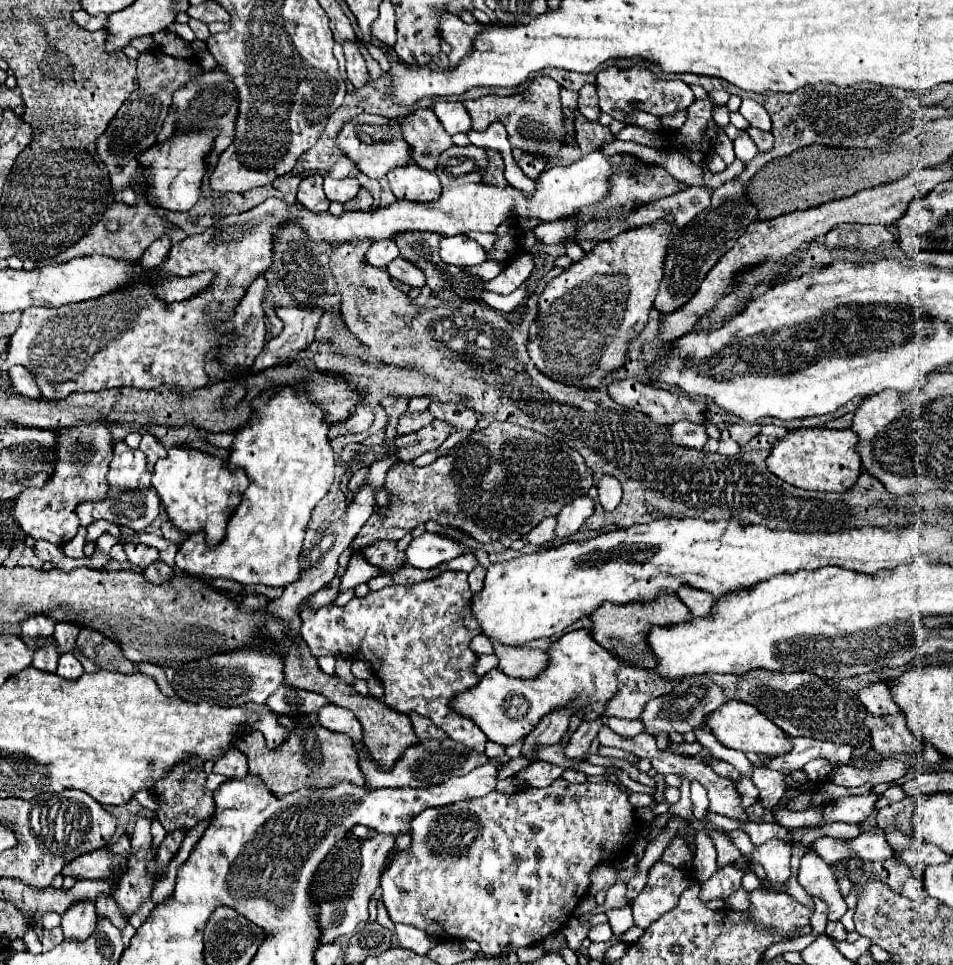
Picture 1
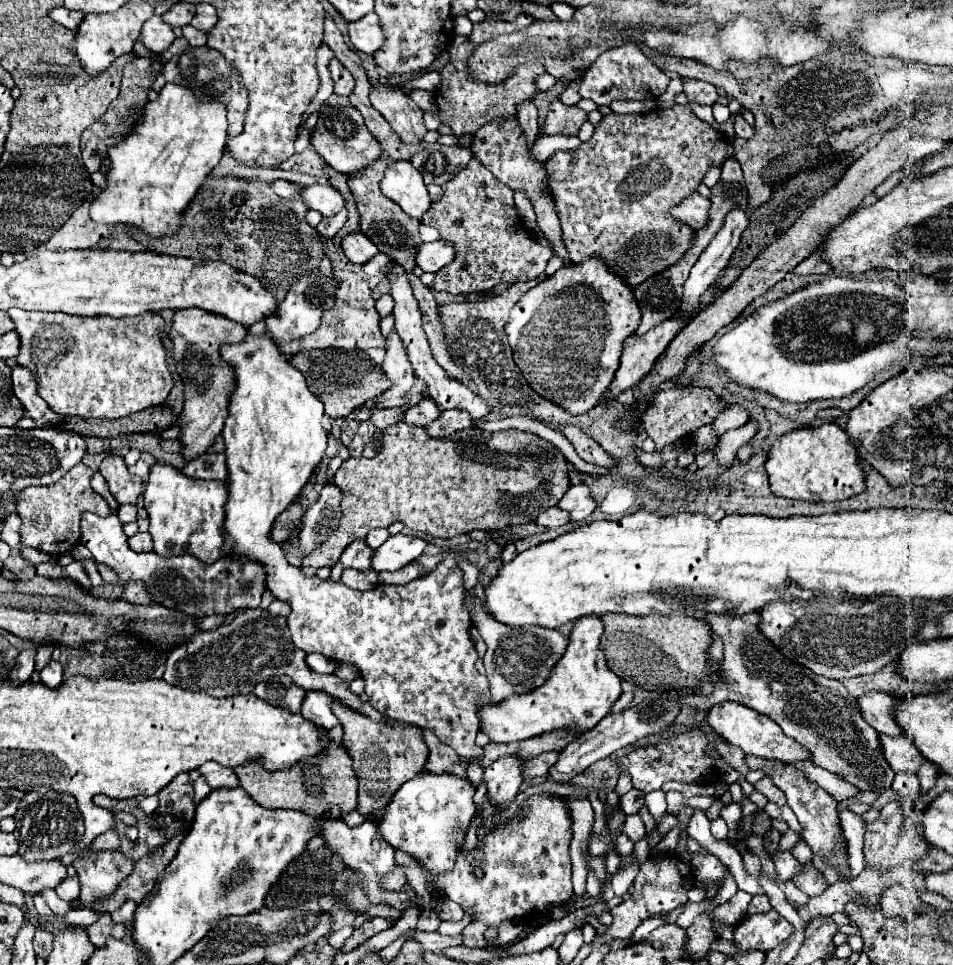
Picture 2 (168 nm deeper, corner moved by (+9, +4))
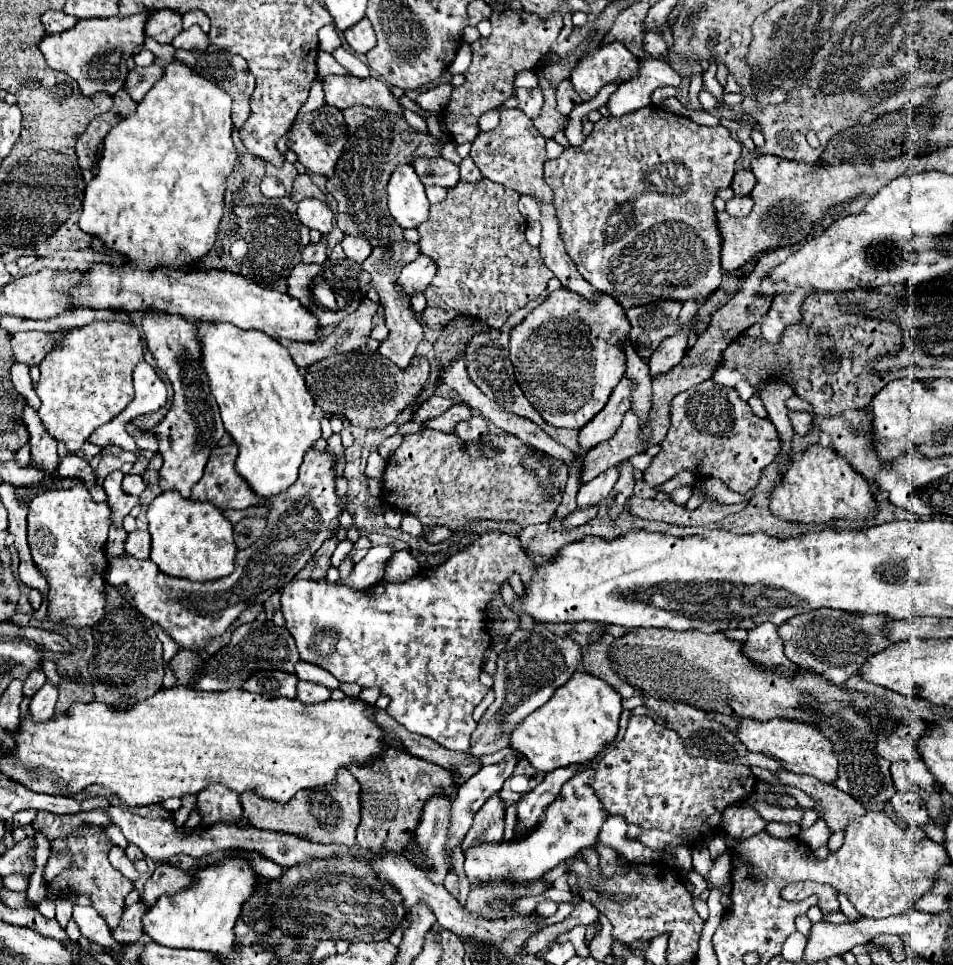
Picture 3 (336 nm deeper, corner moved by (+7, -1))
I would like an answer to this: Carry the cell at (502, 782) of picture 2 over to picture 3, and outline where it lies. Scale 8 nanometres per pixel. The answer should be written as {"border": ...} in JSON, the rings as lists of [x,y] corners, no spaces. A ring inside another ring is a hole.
{"border":[[[494,794],[476,812],[474,824],[462,842],[462,852],[466,852],[474,844],[500,842],[502,834],[504,834],[504,802],[500,802],[498,794]]]}

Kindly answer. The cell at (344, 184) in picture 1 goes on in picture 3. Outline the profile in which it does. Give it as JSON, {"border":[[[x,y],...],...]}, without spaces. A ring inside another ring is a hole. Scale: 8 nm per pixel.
{"border":[[[306,198],[298,202],[298,210],[296,210],[300,222],[310,228],[310,230],[318,230],[322,234],[328,234],[332,230],[332,210],[326,202],[314,200],[314,198]]]}

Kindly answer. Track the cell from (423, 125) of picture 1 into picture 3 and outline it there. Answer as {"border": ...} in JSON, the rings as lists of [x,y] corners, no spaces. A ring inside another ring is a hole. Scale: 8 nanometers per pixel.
{"border":[[[328,76],[322,80],[322,88],[324,88],[324,94],[326,94],[326,102],[330,106],[336,106],[340,110],[346,110],[346,108],[352,108],[352,106],[370,106],[370,108],[382,108],[382,110],[390,110],[390,112],[396,112],[396,114],[402,114],[400,112],[400,102],[392,96],[390,88],[380,82],[378,78],[356,78],[356,76]]]}

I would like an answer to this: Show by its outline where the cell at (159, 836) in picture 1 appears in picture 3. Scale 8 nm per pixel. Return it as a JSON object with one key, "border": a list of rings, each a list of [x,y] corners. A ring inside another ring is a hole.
{"border":[[[56,900],[56,922],[60,922],[60,926],[66,926],[70,916],[72,916],[72,902],[70,900]]]}

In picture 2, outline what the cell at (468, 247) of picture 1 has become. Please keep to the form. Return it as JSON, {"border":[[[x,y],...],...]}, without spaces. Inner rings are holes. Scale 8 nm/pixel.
{"border":[[[432,241],[418,247],[418,267],[422,267],[428,273],[440,271],[444,265],[454,261],[454,245],[450,241]]]}

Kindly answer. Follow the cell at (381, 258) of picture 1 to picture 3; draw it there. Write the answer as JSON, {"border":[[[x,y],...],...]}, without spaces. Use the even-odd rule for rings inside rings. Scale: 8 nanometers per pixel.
{"border":[[[344,236],[340,244],[342,244],[346,256],[350,260],[358,262],[358,264],[362,264],[370,256],[370,252],[372,252],[372,246],[364,238],[358,238],[358,236]]]}

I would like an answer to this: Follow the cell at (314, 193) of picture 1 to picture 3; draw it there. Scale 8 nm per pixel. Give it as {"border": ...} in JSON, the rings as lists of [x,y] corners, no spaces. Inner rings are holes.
{"border":[[[268,176],[260,182],[260,190],[262,190],[262,194],[268,196],[268,198],[280,198],[280,196],[286,194],[282,182],[280,182],[278,178],[268,178]]]}

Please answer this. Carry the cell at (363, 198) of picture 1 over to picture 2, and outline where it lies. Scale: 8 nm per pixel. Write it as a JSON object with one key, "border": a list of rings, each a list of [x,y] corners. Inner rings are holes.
{"border":[[[344,207],[338,215],[334,215],[334,217],[324,217],[316,229],[318,229],[318,233],[320,233],[322,237],[334,237],[334,235],[344,227],[346,219],[348,219],[348,209]]]}

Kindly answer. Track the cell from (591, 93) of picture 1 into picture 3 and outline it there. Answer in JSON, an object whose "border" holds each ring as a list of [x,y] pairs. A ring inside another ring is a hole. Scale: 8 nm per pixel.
{"border":[[[562,80],[560,86],[556,88],[556,102],[558,102],[556,108],[560,110],[560,114],[568,116],[568,114],[572,112],[572,108],[574,108],[576,104],[580,104],[582,100],[580,100],[580,96],[576,94],[576,90],[572,88],[570,80]]]}

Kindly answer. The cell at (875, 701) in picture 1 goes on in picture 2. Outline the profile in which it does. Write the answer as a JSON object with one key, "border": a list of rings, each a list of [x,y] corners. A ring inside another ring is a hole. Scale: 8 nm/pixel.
{"border":[[[866,693],[858,697],[858,705],[866,723],[872,725],[878,733],[886,735],[902,733],[902,727],[898,727],[892,717],[894,697],[890,697],[888,693]]]}

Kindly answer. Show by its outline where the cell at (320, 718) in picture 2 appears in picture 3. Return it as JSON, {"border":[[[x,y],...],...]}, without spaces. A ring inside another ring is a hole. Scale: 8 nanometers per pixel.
{"border":[[[298,680],[298,700],[304,704],[318,704],[326,702],[330,698],[330,690],[316,682],[304,682]]]}

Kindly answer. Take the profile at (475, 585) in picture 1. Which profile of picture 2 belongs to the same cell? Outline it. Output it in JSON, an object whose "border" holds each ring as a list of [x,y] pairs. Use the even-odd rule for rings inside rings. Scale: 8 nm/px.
{"border":[[[464,593],[464,605],[468,607],[468,613],[472,617],[472,623],[476,625],[478,633],[482,635],[488,651],[484,655],[484,667],[486,667],[486,677],[490,681],[490,693],[492,701],[500,703],[512,693],[528,693],[536,687],[540,687],[556,661],[562,657],[568,639],[560,635],[556,629],[544,629],[544,627],[510,627],[510,625],[500,625],[494,621],[486,611],[476,593]]]}

